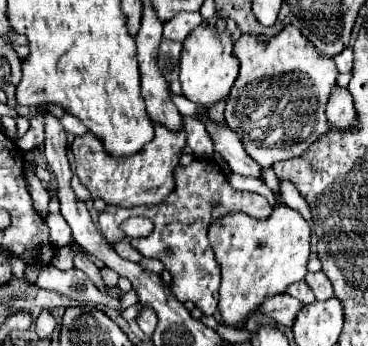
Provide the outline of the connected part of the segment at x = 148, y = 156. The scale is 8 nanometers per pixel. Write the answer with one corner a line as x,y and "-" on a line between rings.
155,123
155,137
149,141
141,151
137,151
131,157
113,157
107,153
103,143
87,131
85,135
75,137
71,151
75,155
77,163
77,177
79,181
91,191
91,197
101,197
105,203
113,205
123,205
123,207
133,207
133,205
157,205
161,203
171,191
173,191
173,169
179,163
181,151
187,141
185,129
181,131
171,131
165,125

